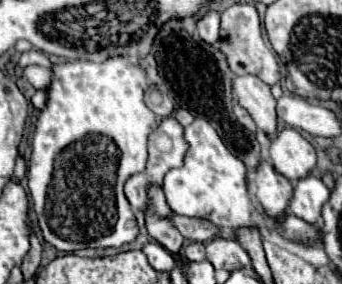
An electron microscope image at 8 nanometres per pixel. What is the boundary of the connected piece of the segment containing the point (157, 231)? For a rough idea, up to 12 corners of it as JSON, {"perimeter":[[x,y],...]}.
{"perimeter":[[149,183],[147,231],[179,253],[183,235],[171,221],[163,189]]}

